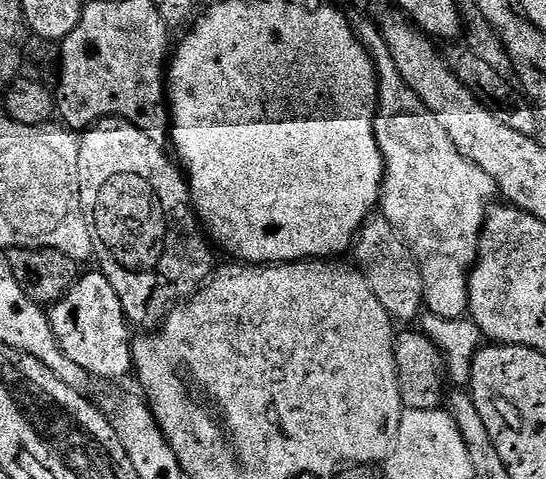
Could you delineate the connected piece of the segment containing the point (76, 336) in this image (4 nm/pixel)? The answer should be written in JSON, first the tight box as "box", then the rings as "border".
{"box":[48,273,134,382],"border":[[[81,273],[79,280],[73,284],[72,291],[51,307],[48,323],[52,325],[62,352],[66,352],[66,356],[70,356],[70,360],[74,360],[74,364],[78,364],[78,368],[85,370],[93,379],[105,378],[108,382],[116,382],[133,373],[134,334],[118,300],[118,292],[114,292],[110,280],[106,280],[104,274]]]}

